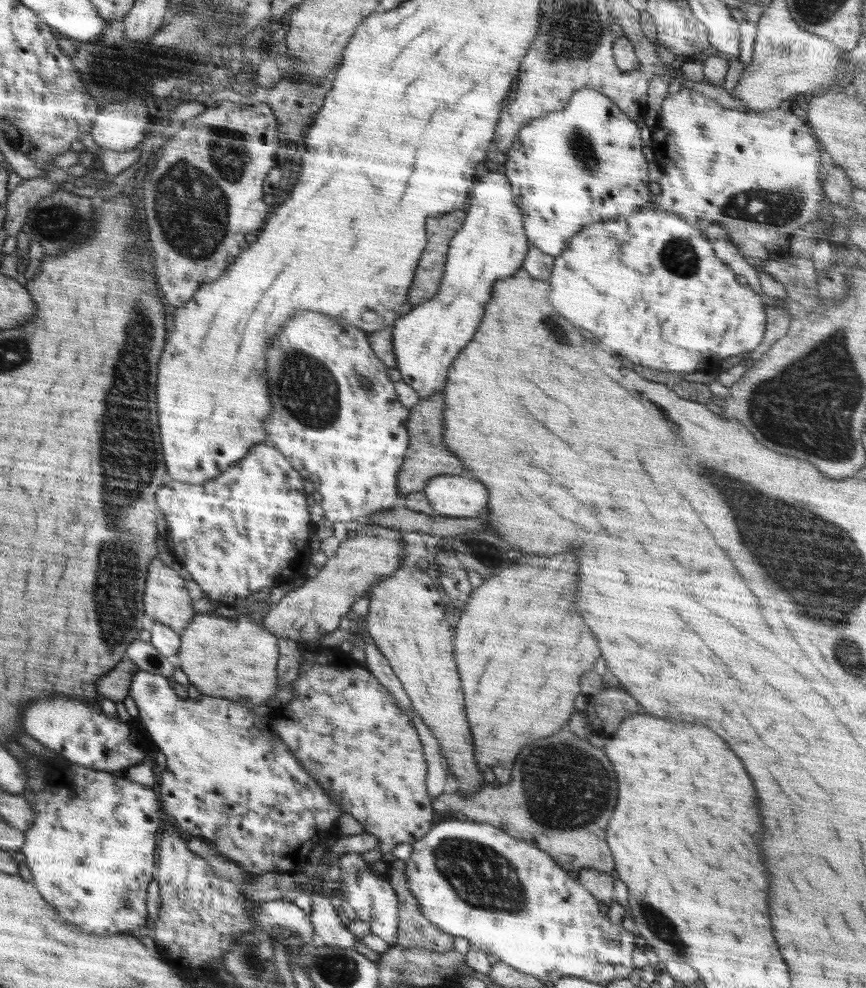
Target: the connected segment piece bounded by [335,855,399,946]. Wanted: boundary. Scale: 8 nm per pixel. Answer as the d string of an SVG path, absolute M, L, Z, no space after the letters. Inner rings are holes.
M359 855L346 857L341 865L342 874L335 884L346 896L348 904L357 914L358 920L363 920L370 926L370 932L382 937L388 944L396 945L398 934L398 897L386 876L372 871L372 868Z

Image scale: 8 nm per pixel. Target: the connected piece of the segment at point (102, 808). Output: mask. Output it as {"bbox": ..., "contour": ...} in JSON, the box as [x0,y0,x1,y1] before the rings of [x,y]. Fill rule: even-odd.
{"bbox":[18,749,164,936],"contour":[[[26,749],[32,759],[25,762],[19,760],[18,763],[24,767],[24,771],[28,773],[28,784],[26,784],[26,790],[20,792],[20,795],[26,797],[28,803],[32,805],[34,809],[34,824],[30,832],[26,834],[26,840],[22,844],[19,852],[24,855],[26,864],[33,876],[34,884],[40,884],[40,892],[44,892],[44,896],[48,896],[48,900],[52,900],[52,904],[56,904],[56,908],[60,908],[60,912],[64,912],[64,916],[68,916],[68,920],[72,920],[72,924],[80,924],[80,928],[84,928],[84,932],[100,932],[100,936],[106,936],[106,934],[118,934],[118,932],[132,932],[138,930],[144,926],[146,922],[146,888],[148,884],[151,884],[155,880],[155,866],[157,865],[157,844],[160,838],[160,832],[164,826],[164,813],[160,806],[160,801],[154,792],[148,786],[138,784],[138,782],[130,782],[122,777],[119,773],[111,773],[100,770],[92,770],[78,764],[76,762],[68,761],[64,756],[44,758],[40,754],[34,754],[30,750]],[[60,766],[71,766],[68,771],[68,786],[66,788],[55,788],[54,786],[48,786],[50,778],[60,778]]]}

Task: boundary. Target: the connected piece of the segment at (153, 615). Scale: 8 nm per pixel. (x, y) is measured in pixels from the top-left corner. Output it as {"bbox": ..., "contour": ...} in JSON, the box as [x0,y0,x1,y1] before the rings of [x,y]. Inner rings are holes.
{"bbox":[145,558,197,635],"contour":[[[159,558],[152,560],[150,566],[145,608],[149,622],[169,626],[178,635],[197,616],[185,580]]]}

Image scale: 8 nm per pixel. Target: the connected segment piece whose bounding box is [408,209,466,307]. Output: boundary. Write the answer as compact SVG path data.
M466 209L426 219L426 246L415 270L414 280L408 289L408 302L412 307L430 300L440 288L444 263L452 237L463 226Z

